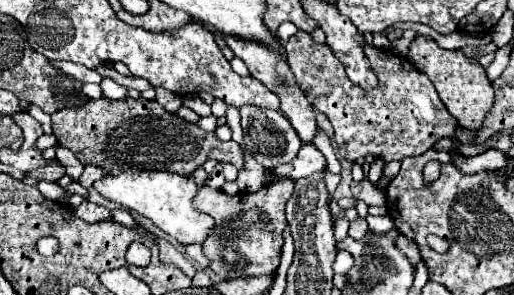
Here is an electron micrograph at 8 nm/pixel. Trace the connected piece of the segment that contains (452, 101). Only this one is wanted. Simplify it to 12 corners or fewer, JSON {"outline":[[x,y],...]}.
{"outline":[[415,36],[407,60],[435,84],[461,126],[495,104],[485,68]]}

